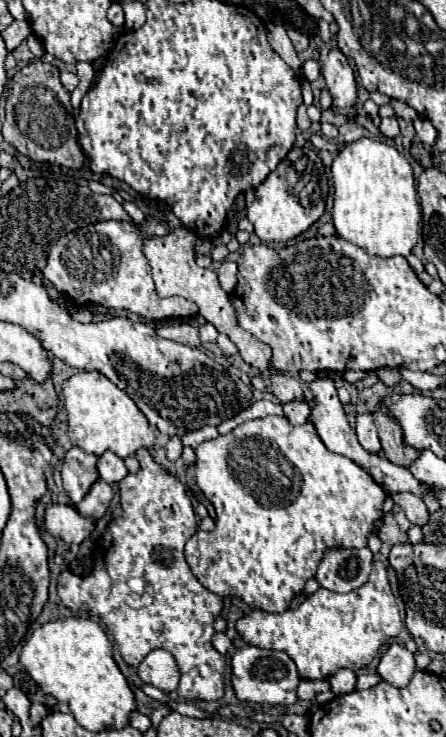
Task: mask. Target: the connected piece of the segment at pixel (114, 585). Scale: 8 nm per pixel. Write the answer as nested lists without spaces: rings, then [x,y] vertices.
[[[138,449],[136,459],[140,461],[140,471],[128,473],[118,485],[122,515],[114,517],[100,537],[94,555],[94,569],[86,577],[82,577],[82,581],[80,575],[64,569],[58,575],[58,597],[70,611],[84,609],[92,617],[98,617],[100,623],[106,625],[106,629],[114,635],[120,655],[130,667],[138,667],[150,651],[166,649],[168,653],[172,653],[180,669],[180,685],[176,693],[184,699],[218,701],[224,695],[226,659],[214,649],[212,635],[216,633],[214,621],[222,611],[222,597],[208,591],[194,577],[184,557],[184,545],[198,531],[198,519],[192,511],[192,503],[186,495],[184,485],[152,459],[150,449]]]

